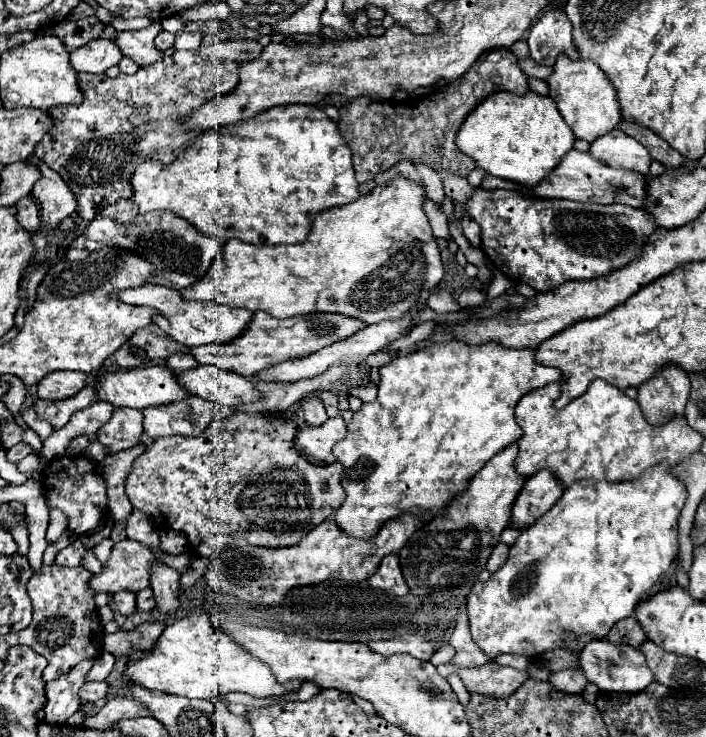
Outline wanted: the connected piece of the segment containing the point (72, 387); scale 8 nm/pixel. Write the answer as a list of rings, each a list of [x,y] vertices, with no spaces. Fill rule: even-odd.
[[[57,370],[47,374],[37,386],[37,396],[43,400],[63,400],[77,394],[85,386],[87,374],[79,374],[75,370]]]

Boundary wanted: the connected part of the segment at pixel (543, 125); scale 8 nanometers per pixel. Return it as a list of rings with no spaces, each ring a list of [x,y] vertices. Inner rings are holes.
[[[511,92],[491,94],[469,114],[457,134],[459,150],[471,156],[479,168],[525,188],[537,186],[555,170],[573,144],[575,134],[567,122],[563,122],[555,102],[549,96],[539,96],[535,92],[527,92],[525,96]]]

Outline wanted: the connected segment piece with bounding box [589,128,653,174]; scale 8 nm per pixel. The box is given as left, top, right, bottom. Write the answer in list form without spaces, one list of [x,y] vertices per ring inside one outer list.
[[[619,128],[599,136],[595,142],[591,142],[589,152],[607,162],[609,166],[617,166],[617,168],[627,168],[627,170],[635,170],[641,174],[647,174],[653,158],[651,154],[647,154],[647,148],[641,146],[637,140],[629,138],[627,134],[619,132]]]

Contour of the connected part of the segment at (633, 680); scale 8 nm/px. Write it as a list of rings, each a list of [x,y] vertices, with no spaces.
[[[593,640],[593,642],[585,644],[585,648],[581,650],[581,656],[579,656],[579,664],[585,670],[587,680],[593,682],[601,692],[635,694],[639,690],[645,690],[651,682],[655,682],[639,648],[611,644],[609,640]]]

